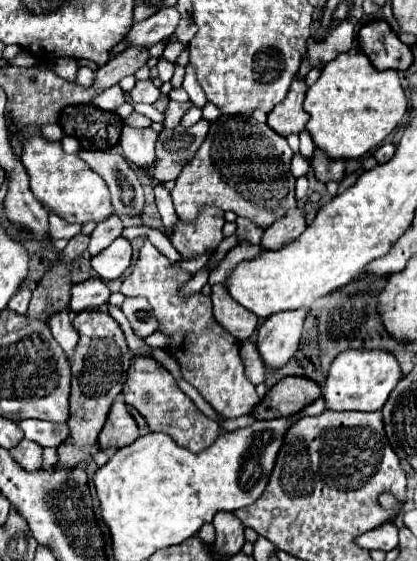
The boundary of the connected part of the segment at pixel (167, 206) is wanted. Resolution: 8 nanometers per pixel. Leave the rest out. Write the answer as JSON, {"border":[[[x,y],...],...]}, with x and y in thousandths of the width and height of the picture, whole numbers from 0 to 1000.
{"border":[[[372,330],[372,355],[376,355],[376,369],[386,380],[391,401],[400,408],[400,419],[410,419],[410,398],[420,398],[420,390],[424,390],[424,380],[415,376],[410,344],[391,330]]]}

